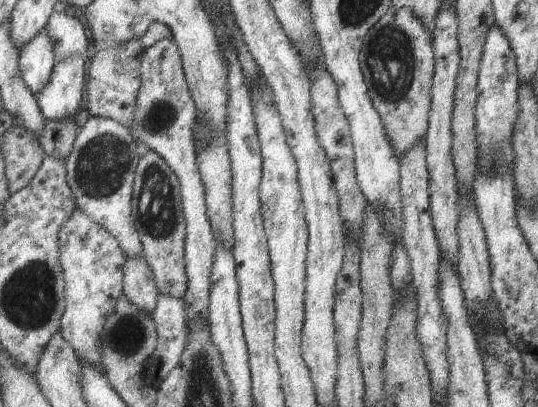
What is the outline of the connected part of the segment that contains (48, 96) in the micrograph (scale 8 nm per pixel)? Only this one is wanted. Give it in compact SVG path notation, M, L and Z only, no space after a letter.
M74 55L72 59L56 63L51 82L40 95L35 95L47 119L66 121L78 115L86 91L84 65L86 55Z

